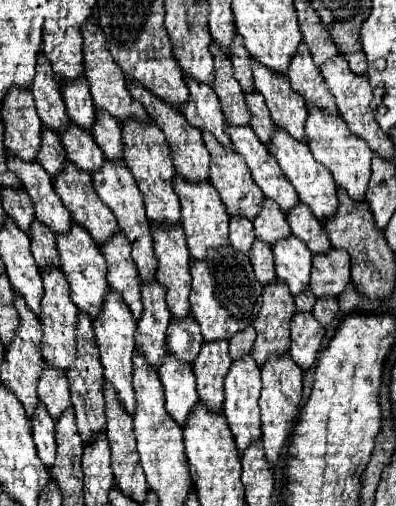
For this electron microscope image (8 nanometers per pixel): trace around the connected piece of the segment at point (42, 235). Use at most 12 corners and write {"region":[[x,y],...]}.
{"region":[[36,219],[30,249],[38,267],[60,265],[54,233]]}

